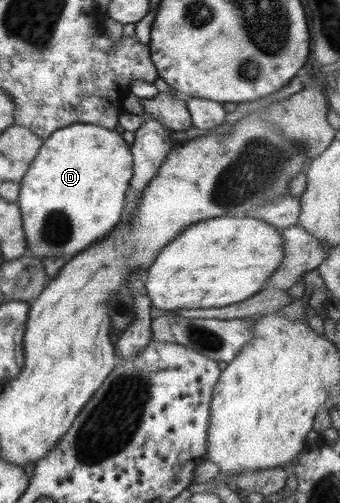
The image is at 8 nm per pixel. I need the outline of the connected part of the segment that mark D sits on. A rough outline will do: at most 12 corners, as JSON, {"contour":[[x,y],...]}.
{"contour":[[69,124],[19,183],[26,248],[71,258],[122,222],[117,131]]}

